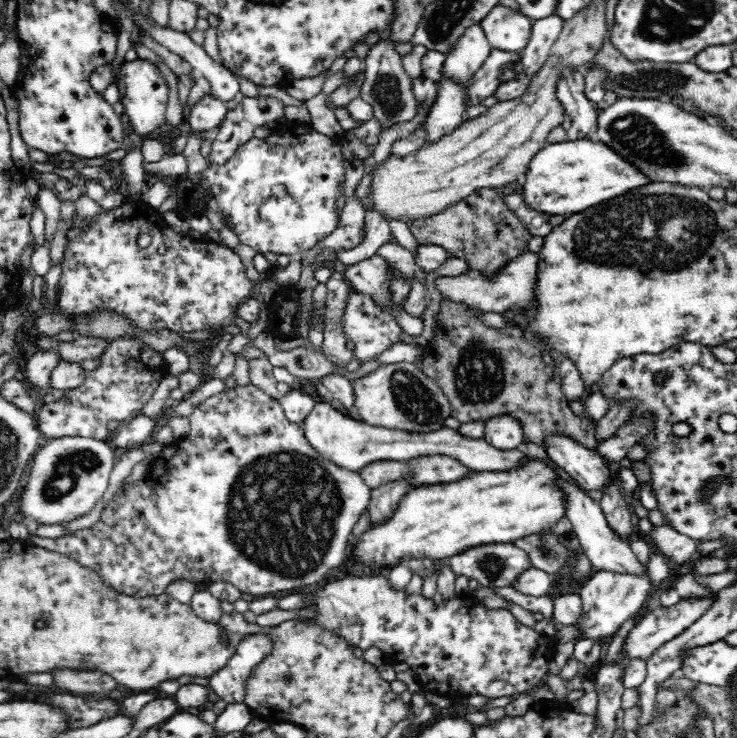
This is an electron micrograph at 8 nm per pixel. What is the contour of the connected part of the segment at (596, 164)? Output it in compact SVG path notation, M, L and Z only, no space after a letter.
M595 138L568 140L546 143L532 156L518 195L528 209L569 216L648 182L646 176L602 141Z

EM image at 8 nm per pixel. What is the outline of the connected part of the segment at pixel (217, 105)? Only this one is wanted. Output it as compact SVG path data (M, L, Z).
M208 94L189 110L190 117L186 128L194 130L197 134L206 132L211 137L224 122L226 113L227 109L224 103Z

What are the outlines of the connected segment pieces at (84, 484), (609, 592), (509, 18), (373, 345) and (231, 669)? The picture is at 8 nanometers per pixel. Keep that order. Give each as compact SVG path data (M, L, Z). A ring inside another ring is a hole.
M86 437L50 439L33 456L24 490L17 500L18 512L40 525L65 525L88 514L104 496L117 454L107 440Z
M596 570L595 574L579 588L581 596L582 618L576 624L570 626L560 625L557 628L557 634L552 638L559 644L568 644L568 642L586 640L590 636L602 640L606 636L614 635L618 628L636 615L645 604L646 594L650 590L650 579L648 575L638 577L626 573L613 573L606 570Z
M496 5L479 22L493 49L520 53L528 44L532 20L522 13L502 5Z
M351 288L347 299L348 302L342 314L344 318L343 334L356 344L356 350L353 353L356 360L364 363L372 361L375 356L398 342L398 336L403 333L403 329L393 320L392 315L382 311L382 307L376 307L372 297Z
M246 634L236 646L235 655L216 675L210 677L209 688L223 702L245 702L245 682L252 671L273 651L273 640L267 634Z

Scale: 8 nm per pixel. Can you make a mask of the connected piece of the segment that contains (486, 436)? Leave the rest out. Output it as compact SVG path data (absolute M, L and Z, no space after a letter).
M502 415L491 418L484 424L482 439L500 450L521 447L524 443L522 425L518 423L516 417L512 416Z

